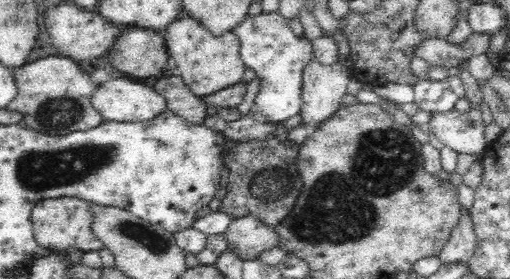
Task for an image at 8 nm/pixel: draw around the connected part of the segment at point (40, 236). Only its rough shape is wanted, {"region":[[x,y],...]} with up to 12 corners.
{"region":[[50,198],[31,220],[41,249],[104,248],[91,232],[91,202]]}

